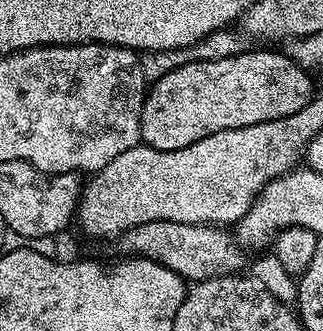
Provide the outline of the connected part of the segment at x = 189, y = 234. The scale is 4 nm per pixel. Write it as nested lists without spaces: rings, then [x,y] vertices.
[[[154,221],[141,223],[141,227],[133,227],[119,234],[117,244],[120,254],[129,257],[147,257],[150,261],[161,263],[163,267],[169,267],[169,271],[183,278],[184,282],[194,283],[208,281],[214,277],[230,277],[238,274],[243,264],[243,268],[248,264],[249,257],[243,246],[227,232],[226,228],[217,225]]]

